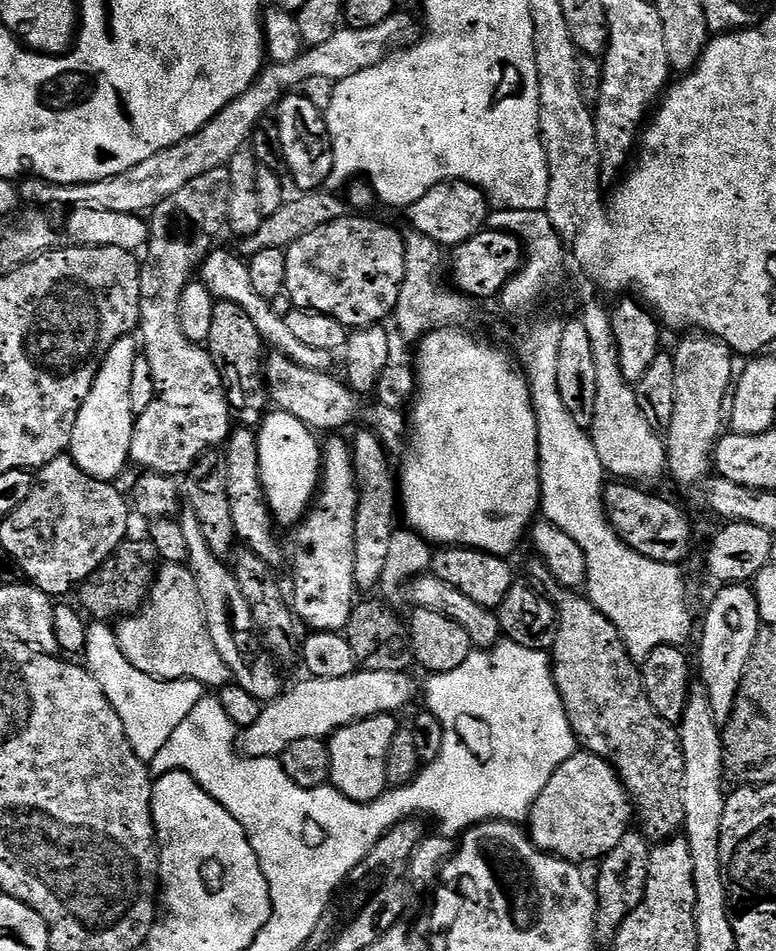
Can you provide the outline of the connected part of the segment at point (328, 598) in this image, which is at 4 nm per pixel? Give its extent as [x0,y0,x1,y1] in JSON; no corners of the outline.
[290,434,360,633]

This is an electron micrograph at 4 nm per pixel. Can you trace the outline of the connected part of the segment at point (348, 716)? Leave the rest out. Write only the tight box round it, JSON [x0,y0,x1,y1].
[239,670,416,758]

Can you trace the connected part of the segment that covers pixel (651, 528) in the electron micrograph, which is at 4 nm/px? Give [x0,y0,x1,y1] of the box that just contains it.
[604,482,692,565]

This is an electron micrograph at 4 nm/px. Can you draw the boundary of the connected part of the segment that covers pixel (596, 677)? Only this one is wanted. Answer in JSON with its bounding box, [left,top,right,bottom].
[528,558,684,842]

